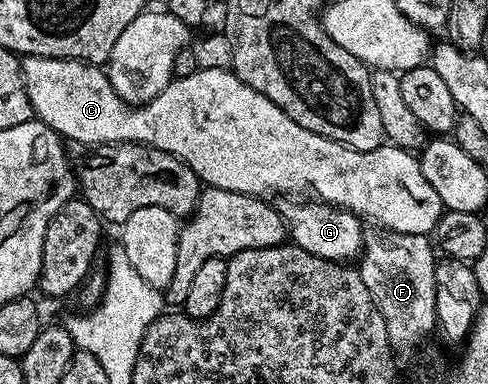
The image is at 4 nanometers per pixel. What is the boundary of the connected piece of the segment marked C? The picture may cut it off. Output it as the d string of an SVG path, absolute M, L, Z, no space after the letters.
M28 55L21 60L22 75L26 79L26 92L28 93L28 101L32 101L32 109L35 116L41 122L48 124L53 131L57 131L62 136L63 140L74 143L90 143L89 145L101 145L104 143L143 143L149 147L160 149L164 153L172 153L180 161L184 161L198 175L199 180L206 187L219 187L225 191L235 191L236 193L244 193L245 195L256 195L259 197L269 196L269 191L279 191L280 194L286 195L282 197L302 197L307 191L307 196L313 197L315 200L331 203L333 207L342 207L345 211L352 211L355 215L363 220L369 221L371 224L377 225L379 228L395 231L396 233L404 233L405 235L424 235L429 236L433 232L434 226L438 223L438 219L442 216L443 206L442 201L432 185L428 183L422 165L417 154L408 152L403 147L395 147L393 145L383 145L376 149L368 149L367 151L357 151L351 147L346 147L342 143L332 141L328 137L324 137L320 133L312 133L308 129L304 129L304 125L296 125L296 121L292 121L292 117L288 117L288 113L284 113L284 109L280 109L272 101L268 101L268 97L264 97L260 93L256 93L256 89L252 89L248 85L244 85L244 81L240 81L234 76L233 70L230 69L199 69L192 73L191 76L183 79L171 78L170 84L156 96L152 101L141 105L131 105L126 103L116 93L116 89L112 89L110 79L106 75L105 70L101 66L93 63L86 63L83 59L57 59L56 57L40 57L39 55Z

